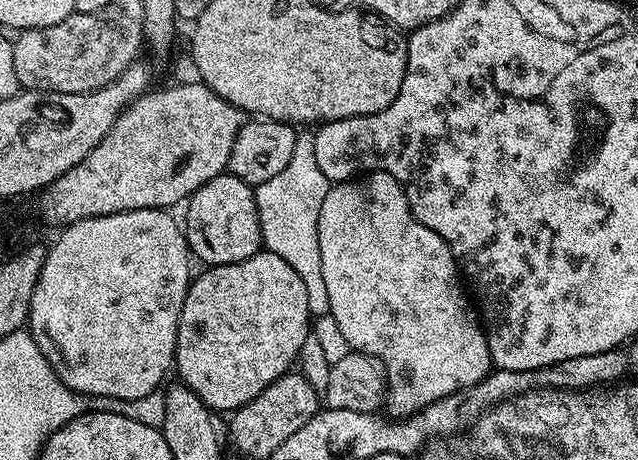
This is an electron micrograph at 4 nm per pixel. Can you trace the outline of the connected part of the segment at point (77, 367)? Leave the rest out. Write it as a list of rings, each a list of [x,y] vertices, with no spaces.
[[[166,209],[161,210],[130,210],[120,214],[106,214],[96,218],[86,218],[80,222],[72,222],[62,231],[63,234],[55,243],[50,243],[47,259],[41,268],[41,276],[37,288],[33,292],[31,301],[31,314],[29,326],[36,335],[44,334],[55,345],[57,353],[63,357],[63,363],[57,366],[59,379],[70,390],[76,390],[79,394],[99,398],[115,398],[114,400],[137,400],[137,396],[149,396],[149,392],[160,389],[164,385],[163,377],[167,369],[172,369],[175,360],[175,341],[179,331],[179,317],[183,301],[187,295],[189,277],[187,278],[187,239],[182,225],[179,226],[170,218]]]

